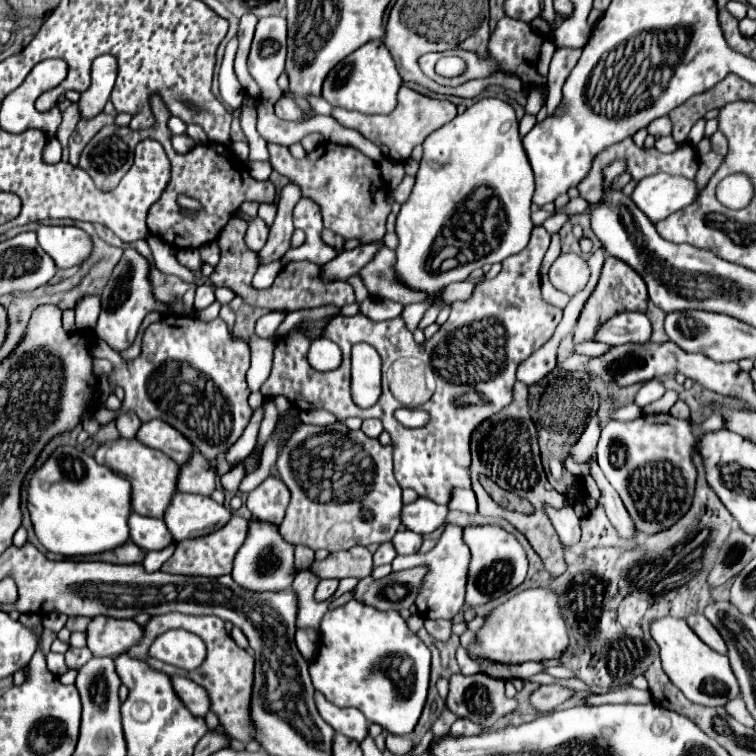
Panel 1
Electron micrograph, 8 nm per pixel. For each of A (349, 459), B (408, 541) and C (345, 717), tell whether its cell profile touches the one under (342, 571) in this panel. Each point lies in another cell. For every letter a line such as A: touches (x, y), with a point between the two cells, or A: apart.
A: touches (349, 548)
B: apart
C: apart

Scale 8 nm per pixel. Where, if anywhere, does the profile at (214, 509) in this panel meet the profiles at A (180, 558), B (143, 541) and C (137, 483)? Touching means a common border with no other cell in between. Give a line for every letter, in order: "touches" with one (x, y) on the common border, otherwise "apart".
A: touches (223, 526)
B: touches (169, 531)
C: touches (169, 504)

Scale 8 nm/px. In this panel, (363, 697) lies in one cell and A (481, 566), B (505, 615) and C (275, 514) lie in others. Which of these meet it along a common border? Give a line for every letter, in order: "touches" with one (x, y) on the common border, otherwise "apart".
A: apart
B: apart
C: apart

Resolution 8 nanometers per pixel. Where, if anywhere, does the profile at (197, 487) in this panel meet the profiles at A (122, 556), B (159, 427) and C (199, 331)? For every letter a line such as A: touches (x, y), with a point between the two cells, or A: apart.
A: apart
B: touches (188, 459)
C: touches (204, 455)

